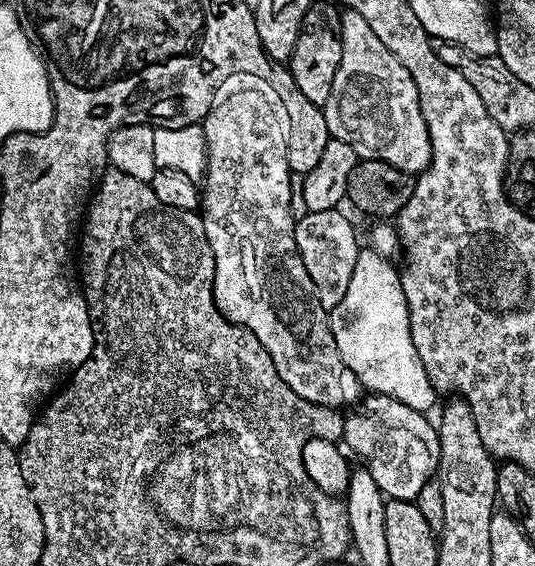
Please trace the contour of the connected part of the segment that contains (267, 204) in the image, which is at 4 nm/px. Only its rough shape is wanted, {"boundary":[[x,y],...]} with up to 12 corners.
{"boundary":[[263,77],[202,120],[212,296],[311,403],[362,388],[296,248]]}

